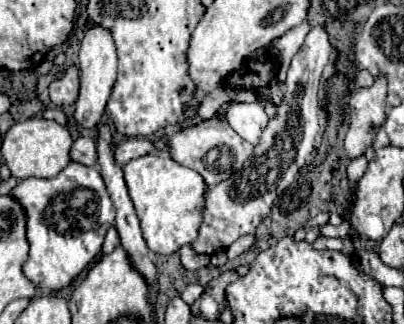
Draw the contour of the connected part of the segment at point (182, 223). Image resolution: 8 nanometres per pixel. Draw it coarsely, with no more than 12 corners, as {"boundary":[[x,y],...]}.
{"boundary":[[155,152],[123,166],[149,250],[197,238],[203,176]]}

